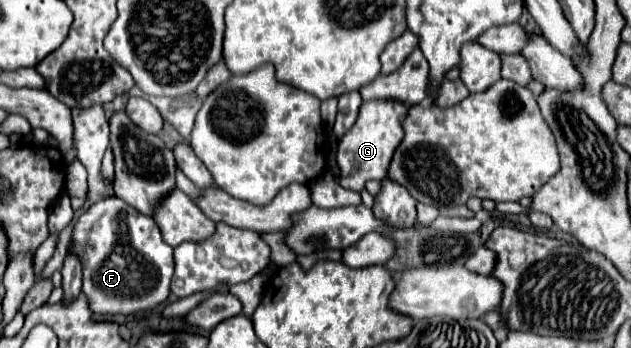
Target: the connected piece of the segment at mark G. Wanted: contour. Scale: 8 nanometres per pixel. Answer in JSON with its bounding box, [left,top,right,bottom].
[338,101,408,193]

